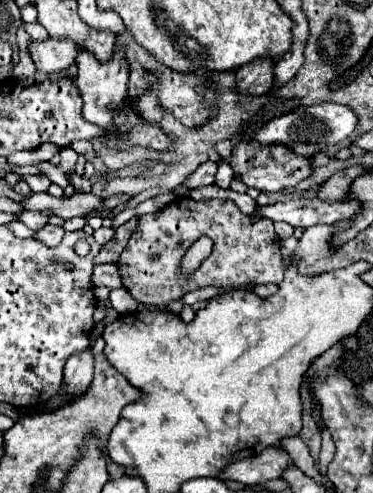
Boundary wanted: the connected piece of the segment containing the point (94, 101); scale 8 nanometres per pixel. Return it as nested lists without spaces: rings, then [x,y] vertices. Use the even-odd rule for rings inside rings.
[[[118,46],[106,62],[100,62],[90,50],[78,48],[76,64],[78,64],[76,84],[78,84],[78,88],[82,92],[82,100],[84,100],[84,108],[82,108],[84,118],[88,122],[98,124],[102,130],[112,130],[112,126],[114,126],[112,120],[118,114],[118,108],[124,104],[124,96],[128,90],[128,60],[124,56],[124,48]]]

